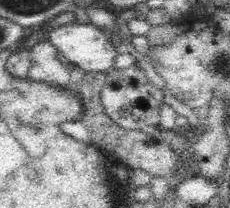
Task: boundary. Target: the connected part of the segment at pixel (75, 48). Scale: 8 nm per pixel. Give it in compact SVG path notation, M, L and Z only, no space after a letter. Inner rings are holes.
M75 21L50 30L46 39L66 58L69 67L104 74L114 69L121 49L114 49L103 29Z

